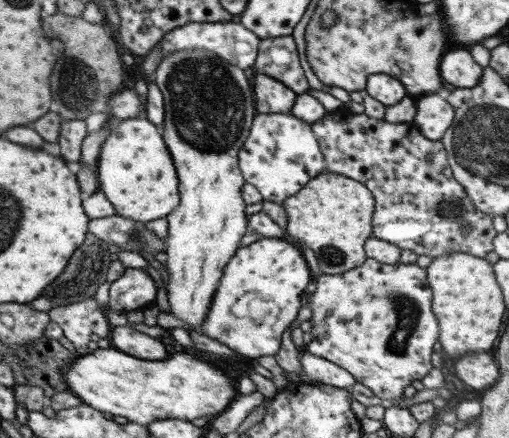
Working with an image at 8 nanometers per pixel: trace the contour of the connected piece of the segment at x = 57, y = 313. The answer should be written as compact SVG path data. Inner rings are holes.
M95 296L67 306L54 306L48 311L48 315L51 321L63 329L78 355L90 352L87 344L91 334L108 338L113 327L107 320L106 309L99 309Z

